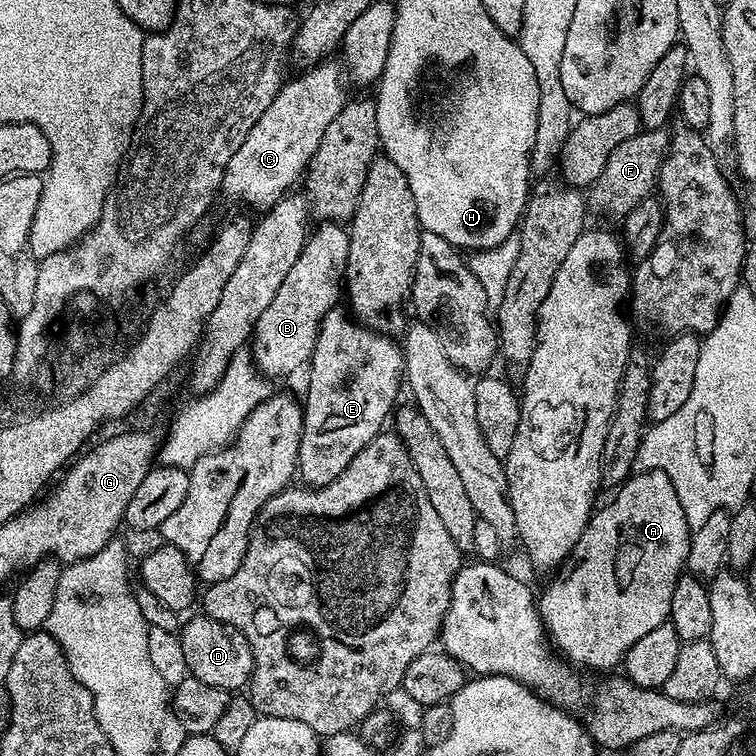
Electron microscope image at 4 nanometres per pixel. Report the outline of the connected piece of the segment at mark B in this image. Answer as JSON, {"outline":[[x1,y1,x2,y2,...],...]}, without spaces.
{"outline":[[324,222,319,227,309,235,298,262,290,266,290,274,286,274,282,286,278,286,278,294,274,294,252,332,252,362,257,372,265,377,288,376,295,368,303,369,312,358,322,318,341,303,348,257,348,228,336,222]]}

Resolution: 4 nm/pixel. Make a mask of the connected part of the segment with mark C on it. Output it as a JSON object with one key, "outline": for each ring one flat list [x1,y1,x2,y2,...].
{"outline":[[328,58,319,64,313,64,301,76,292,81,281,83,278,94,262,118,250,126,246,142,230,158,224,168,224,177,220,183,220,192,240,204,249,204,252,208,267,210,276,205,282,197,289,195,292,183,299,181,308,171,308,163,326,134,326,126,343,110,345,81,342,68,335,59]]}

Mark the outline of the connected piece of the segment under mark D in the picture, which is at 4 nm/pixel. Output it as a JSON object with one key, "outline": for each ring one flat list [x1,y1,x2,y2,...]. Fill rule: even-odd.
{"outline":[[197,614,193,620,185,619,178,633,182,654,186,658,188,675,206,682,206,686,218,686,232,694,249,683,252,678,252,651,246,638,237,628,218,622,214,618]]}

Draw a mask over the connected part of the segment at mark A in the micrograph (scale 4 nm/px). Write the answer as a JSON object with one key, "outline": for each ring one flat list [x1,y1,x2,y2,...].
{"outline":[[662,470,637,471,615,489,613,496,616,497,605,508,597,507,593,511,582,538,578,538,568,559,551,577,553,580,545,586,544,593,538,596,540,618,559,655,588,670,615,669,612,667,623,661,628,649,642,634,650,634,650,630,669,623,670,598,688,563,692,537,674,482,670,482]]}

